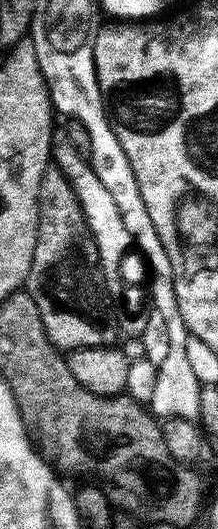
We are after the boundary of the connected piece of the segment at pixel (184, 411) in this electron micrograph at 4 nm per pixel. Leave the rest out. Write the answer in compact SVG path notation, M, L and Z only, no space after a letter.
M152 261L147 266L148 272L153 273L153 289L151 288L152 308L163 311L170 327L170 350L167 359L157 366L157 393L153 396L151 409L158 418L178 417L188 421L197 421L201 415L200 399L202 385L195 379L187 359L187 339L189 332L185 330L183 315L179 315L179 303L173 286L171 261Z

